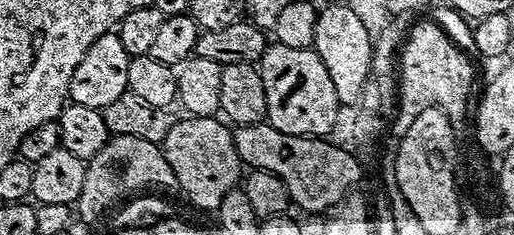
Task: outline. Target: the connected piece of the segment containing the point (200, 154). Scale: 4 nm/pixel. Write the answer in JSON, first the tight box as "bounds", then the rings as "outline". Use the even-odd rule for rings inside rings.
{"bounds":[158,113,238,209],"outline":[[[184,113],[181,114],[181,116],[181,119],[173,118],[171,122],[169,122],[166,133],[160,140],[158,140],[160,148],[162,149],[162,154],[166,156],[166,161],[170,165],[171,171],[174,172],[174,181],[176,182],[178,191],[181,191],[181,193],[184,194],[190,202],[197,203],[200,207],[208,207],[208,209],[215,208],[218,200],[220,200],[220,198],[227,193],[229,187],[233,186],[233,184],[237,182],[236,170],[238,170],[238,164],[236,162],[236,154],[234,153],[234,149],[232,148],[232,144],[228,138],[228,128],[223,122],[221,124],[219,123],[219,118],[217,118],[216,115],[190,115]]]}

